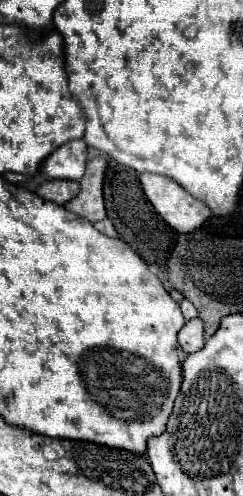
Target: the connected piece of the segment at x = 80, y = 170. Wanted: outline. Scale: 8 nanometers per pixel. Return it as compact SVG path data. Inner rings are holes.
M83 139L69 141L61 145L41 167L41 173L49 175L51 179L73 179L79 181L85 173L87 165L87 143Z

